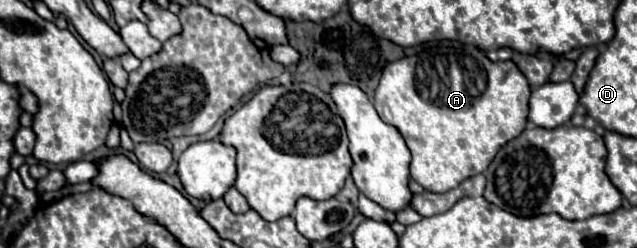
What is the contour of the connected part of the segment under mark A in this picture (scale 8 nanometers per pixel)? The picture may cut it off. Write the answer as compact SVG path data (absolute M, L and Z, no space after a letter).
M461 42L441 44L433 54L433 64L421 62L419 56L401 58L385 66L381 82L375 90L375 110L383 122L393 124L407 148L411 150L411 178L429 192L447 192L465 178L487 170L495 154L525 130L529 114L531 86L515 62L493 64L483 50Z

